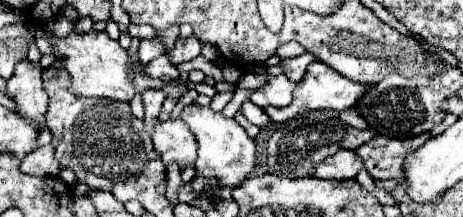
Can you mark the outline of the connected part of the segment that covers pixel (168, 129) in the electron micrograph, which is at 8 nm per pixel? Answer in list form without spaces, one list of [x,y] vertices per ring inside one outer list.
[[[182,120],[156,122],[152,142],[166,168],[172,162],[176,162],[178,168],[194,166],[198,156],[198,142]]]

